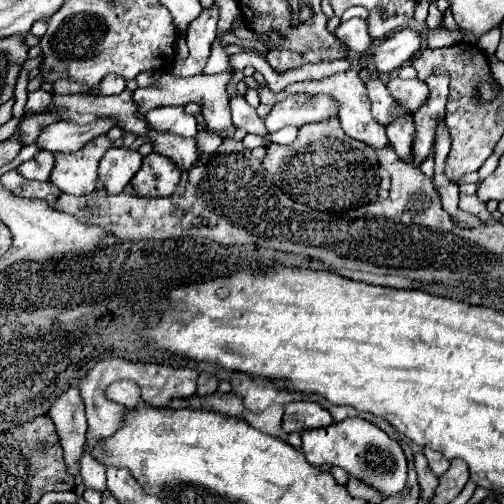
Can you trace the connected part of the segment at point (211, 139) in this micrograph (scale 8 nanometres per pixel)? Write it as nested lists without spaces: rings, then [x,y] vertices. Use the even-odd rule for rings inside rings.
[[[203,134],[197,138],[197,148],[203,152],[211,152],[213,148],[217,148],[221,144],[221,138],[213,136],[213,134]]]

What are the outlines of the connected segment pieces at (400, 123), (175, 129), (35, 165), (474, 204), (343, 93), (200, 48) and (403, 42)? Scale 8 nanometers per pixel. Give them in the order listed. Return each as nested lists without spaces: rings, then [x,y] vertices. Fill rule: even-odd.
[[[397,118],[391,126],[387,126],[387,138],[401,160],[407,162],[413,160],[413,138],[415,138],[413,118]]]
[[[159,106],[147,112],[147,122],[155,132],[173,132],[177,136],[195,136],[197,120],[183,106]]]
[[[39,150],[31,160],[23,162],[17,172],[21,176],[25,176],[27,180],[49,180],[51,176],[51,168],[53,168],[53,152],[47,152],[47,150]]]
[[[461,194],[459,208],[461,208],[463,212],[469,212],[469,214],[477,216],[481,222],[491,220],[491,212],[487,210],[487,206],[485,206],[477,196],[465,196],[465,194]]]
[[[351,68],[347,72],[341,72],[341,74],[333,74],[333,76],[327,76],[323,80],[303,80],[303,82],[297,82],[297,84],[291,84],[287,86],[287,90],[283,90],[281,94],[273,94],[269,88],[261,88],[259,90],[259,98],[263,104],[277,104],[281,100],[285,100],[289,94],[297,94],[297,92],[307,92],[307,94],[327,94],[331,96],[337,104],[339,104],[339,120],[343,124],[343,130],[355,138],[355,140],[361,140],[369,146],[377,146],[377,148],[383,148],[383,144],[387,144],[387,138],[385,138],[385,128],[373,120],[371,116],[371,110],[369,110],[369,98],[367,98],[367,88],[363,84],[363,80],[359,78],[359,70]]]
[[[211,6],[211,10],[203,10],[199,18],[195,18],[187,28],[187,46],[189,58],[183,62],[181,68],[173,68],[175,76],[197,76],[203,74],[203,66],[209,60],[211,44],[217,32],[217,16],[219,10]]]
[[[401,30],[385,38],[379,46],[373,48],[365,66],[373,72],[391,72],[405,64],[421,46],[421,36],[417,30]]]

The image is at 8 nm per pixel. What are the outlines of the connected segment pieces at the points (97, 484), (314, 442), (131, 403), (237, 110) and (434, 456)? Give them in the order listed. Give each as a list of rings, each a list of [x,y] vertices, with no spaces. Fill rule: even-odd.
[[[83,452],[81,458],[81,476],[85,488],[105,492],[107,490],[107,478],[105,478],[105,466],[99,464],[89,452]]]
[[[345,418],[339,424],[319,428],[315,432],[303,432],[303,454],[313,466],[339,466],[349,476],[365,482],[367,486],[379,490],[383,498],[395,496],[405,488],[407,480],[407,458],[401,446],[391,440],[381,428],[363,418]]]
[[[119,380],[107,388],[105,396],[125,408],[135,408],[139,406],[139,400],[141,400],[141,388],[135,382]]]
[[[233,96],[231,98],[231,114],[233,114],[233,124],[237,128],[243,128],[243,130],[259,134],[259,136],[269,134],[265,124],[263,124],[263,120],[257,116],[255,108],[249,106],[243,96]]]
[[[425,448],[425,456],[427,456],[429,466],[431,466],[431,472],[433,472],[435,476],[441,476],[443,472],[447,472],[447,468],[449,468],[451,462],[449,462],[441,452],[431,450],[431,448]]]

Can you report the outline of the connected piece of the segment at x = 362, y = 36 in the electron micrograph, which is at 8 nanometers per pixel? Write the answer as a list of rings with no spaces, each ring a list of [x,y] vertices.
[[[353,18],[349,22],[341,22],[339,28],[335,30],[335,36],[343,44],[347,44],[347,48],[351,48],[359,54],[369,50],[369,46],[371,46],[371,36],[367,32],[367,22],[359,20],[359,18]]]

